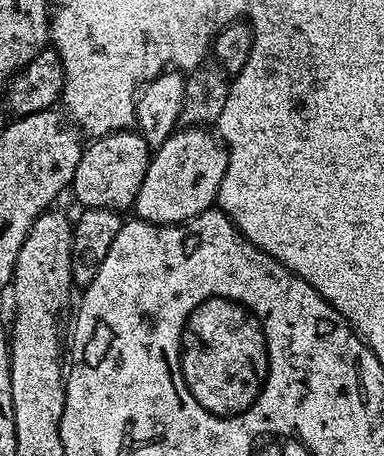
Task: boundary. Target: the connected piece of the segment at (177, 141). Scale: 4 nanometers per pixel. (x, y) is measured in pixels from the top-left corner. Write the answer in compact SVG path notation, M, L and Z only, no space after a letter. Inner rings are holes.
M181 127L149 158L149 166L137 193L136 216L153 225L179 225L214 208L219 183L227 171L229 151L205 127Z

